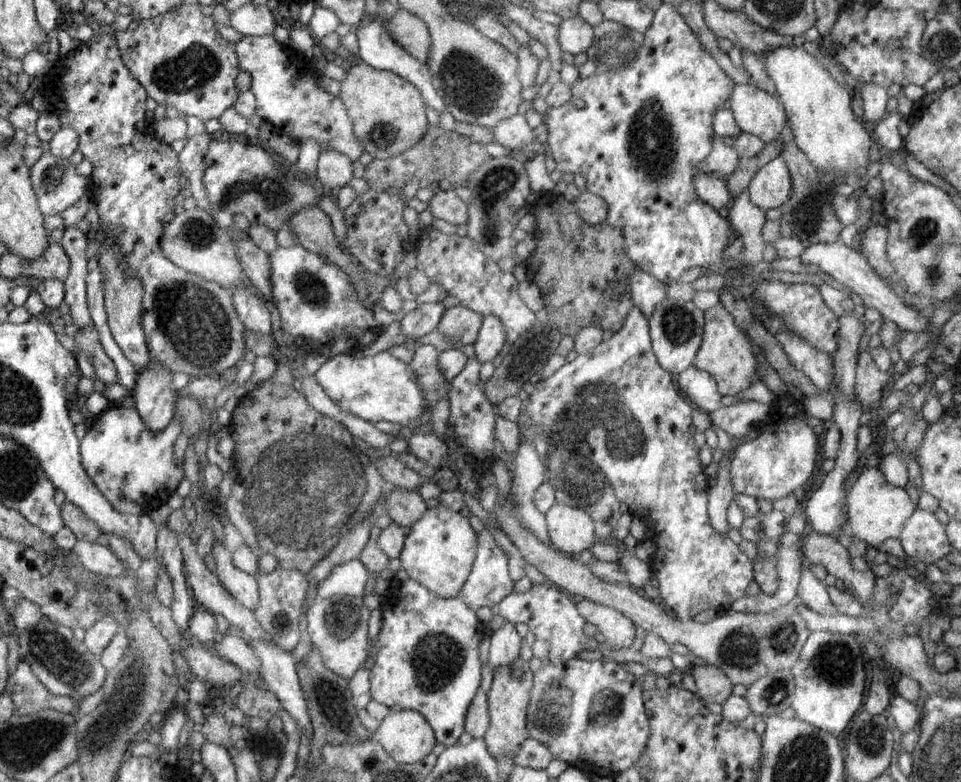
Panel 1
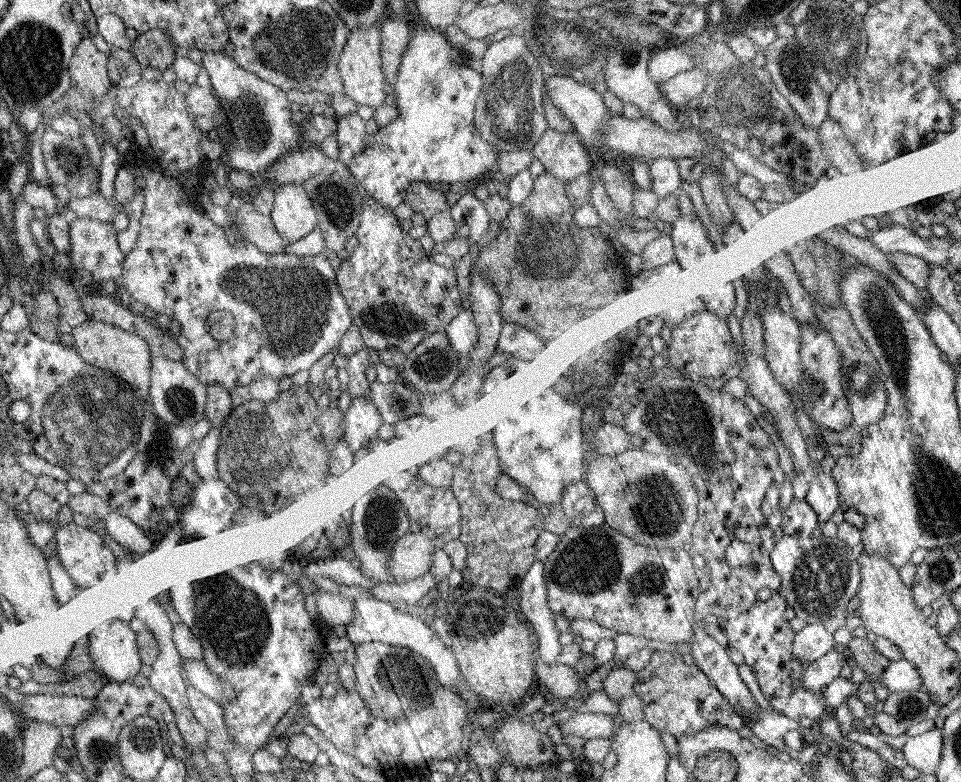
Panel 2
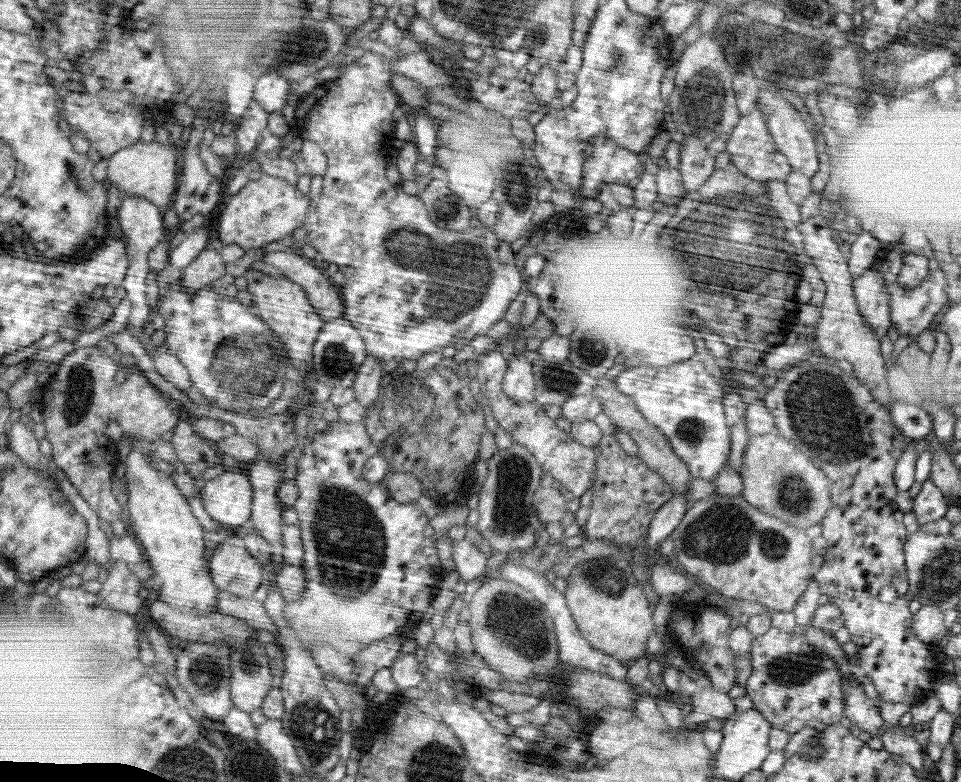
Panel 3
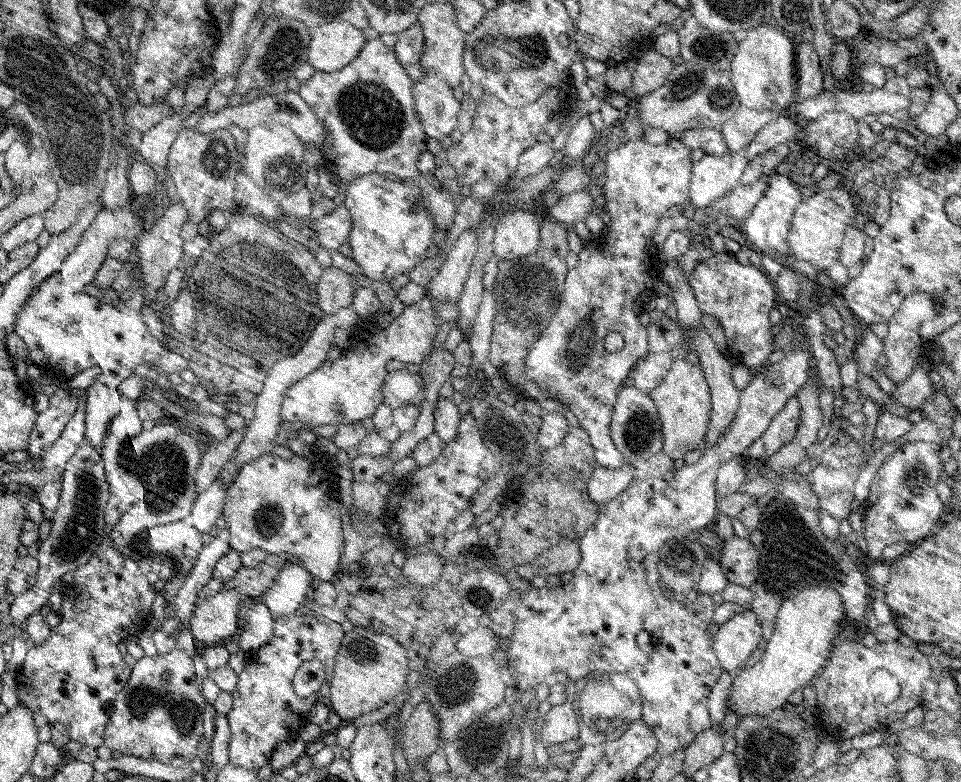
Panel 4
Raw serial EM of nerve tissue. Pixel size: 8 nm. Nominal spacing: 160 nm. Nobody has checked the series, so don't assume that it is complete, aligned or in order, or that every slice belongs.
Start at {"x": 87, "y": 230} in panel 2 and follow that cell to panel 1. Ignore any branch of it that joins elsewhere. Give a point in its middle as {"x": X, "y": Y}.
{"x": 782, "y": 457}

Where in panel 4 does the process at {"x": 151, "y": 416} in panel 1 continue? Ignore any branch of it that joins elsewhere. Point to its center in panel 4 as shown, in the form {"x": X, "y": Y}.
{"x": 109, "y": 394}

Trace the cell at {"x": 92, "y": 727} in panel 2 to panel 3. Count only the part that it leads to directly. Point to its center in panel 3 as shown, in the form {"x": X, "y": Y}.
{"x": 204, "y": 672}

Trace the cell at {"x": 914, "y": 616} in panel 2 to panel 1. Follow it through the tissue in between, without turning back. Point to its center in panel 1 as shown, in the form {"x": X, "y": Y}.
{"x": 12, "y": 205}

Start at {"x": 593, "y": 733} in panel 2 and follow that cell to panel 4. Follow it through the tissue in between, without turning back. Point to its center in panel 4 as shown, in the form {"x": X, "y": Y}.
{"x": 232, "y": 781}

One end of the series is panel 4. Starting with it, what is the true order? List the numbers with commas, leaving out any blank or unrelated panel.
4, 1, 3, 2

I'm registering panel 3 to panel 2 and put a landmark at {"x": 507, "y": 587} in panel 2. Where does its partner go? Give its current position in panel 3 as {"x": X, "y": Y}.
{"x": 632, "y": 545}

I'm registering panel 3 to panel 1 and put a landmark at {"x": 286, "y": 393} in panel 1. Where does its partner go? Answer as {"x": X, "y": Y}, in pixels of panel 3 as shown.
{"x": 732, "y": 341}

